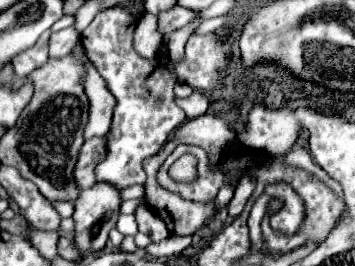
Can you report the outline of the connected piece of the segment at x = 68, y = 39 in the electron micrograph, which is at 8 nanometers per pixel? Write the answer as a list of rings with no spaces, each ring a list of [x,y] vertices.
[[[74,26],[66,28],[66,30],[60,30],[60,32],[54,32],[50,36],[50,58],[64,58],[72,52],[76,40],[80,38],[80,34],[76,32]]]

